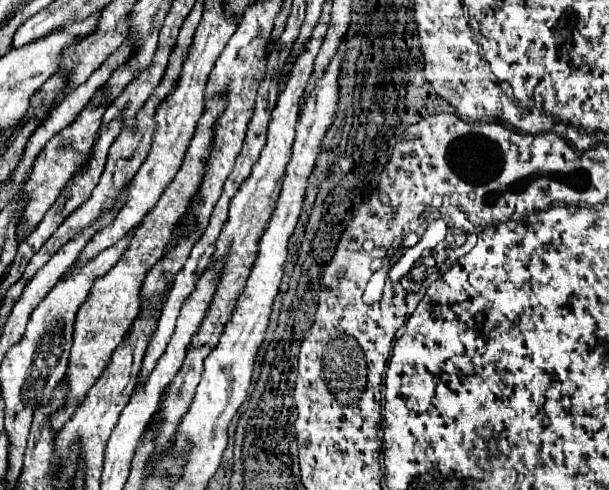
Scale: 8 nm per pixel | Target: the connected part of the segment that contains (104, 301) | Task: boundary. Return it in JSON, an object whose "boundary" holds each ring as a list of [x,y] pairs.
{"boundary":[[[212,101],[208,105],[208,109],[204,111],[204,115],[200,117],[200,121],[196,125],[196,133],[190,141],[190,147],[186,149],[184,161],[182,161],[176,177],[172,179],[172,183],[162,191],[158,203],[148,211],[148,215],[142,219],[142,223],[138,223],[128,233],[130,245],[126,247],[126,251],[122,253],[118,263],[106,275],[102,275],[94,281],[86,301],[80,305],[80,309],[76,313],[76,323],[74,323],[74,341],[72,341],[70,359],[68,359],[68,371],[60,383],[60,385],[66,385],[64,387],[64,391],[66,391],[64,405],[54,409],[48,415],[52,433],[58,433],[64,427],[64,423],[70,421],[70,417],[82,405],[86,391],[96,383],[96,379],[106,369],[110,353],[120,345],[122,333],[126,333],[126,325],[130,325],[130,321],[134,321],[134,317],[138,313],[138,289],[142,285],[142,277],[146,275],[146,269],[150,269],[150,265],[154,261],[158,261],[158,257],[162,255],[162,249],[168,243],[172,227],[176,225],[176,219],[182,217],[182,213],[188,205],[188,199],[194,195],[194,191],[198,189],[198,181],[202,179],[202,165],[204,165],[206,153],[210,149],[210,121],[214,121],[214,113],[218,113],[218,101]]]}

